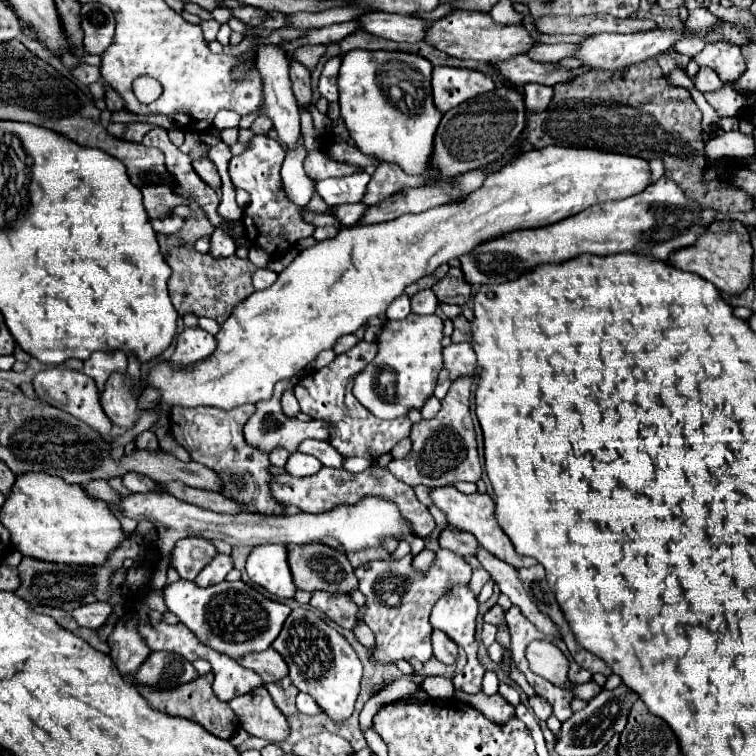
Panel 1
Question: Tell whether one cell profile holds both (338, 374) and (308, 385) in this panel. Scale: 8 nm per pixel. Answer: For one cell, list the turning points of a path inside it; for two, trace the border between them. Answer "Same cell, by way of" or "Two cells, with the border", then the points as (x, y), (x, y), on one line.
Same cell, by way of (330, 398), (314, 393)

